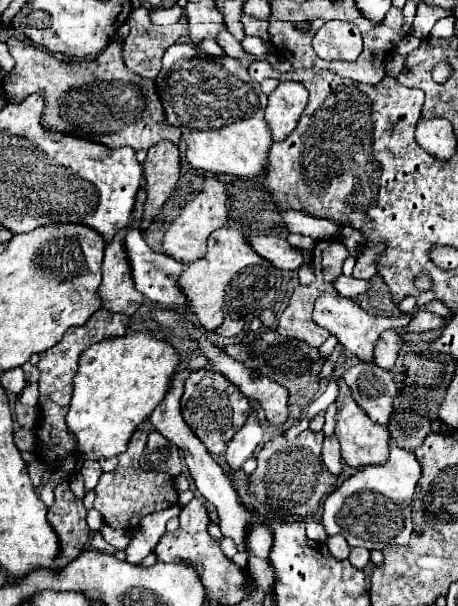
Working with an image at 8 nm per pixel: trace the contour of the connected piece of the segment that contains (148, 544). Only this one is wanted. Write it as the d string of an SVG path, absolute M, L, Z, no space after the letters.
M173 505L171 509L155 512L153 515L145 517L141 521L141 525L133 531L133 539L131 539L129 547L125 549L127 561L129 563L141 563L154 550L157 541L165 533L165 523L171 517L179 517L179 513L181 513L181 509L177 505Z

